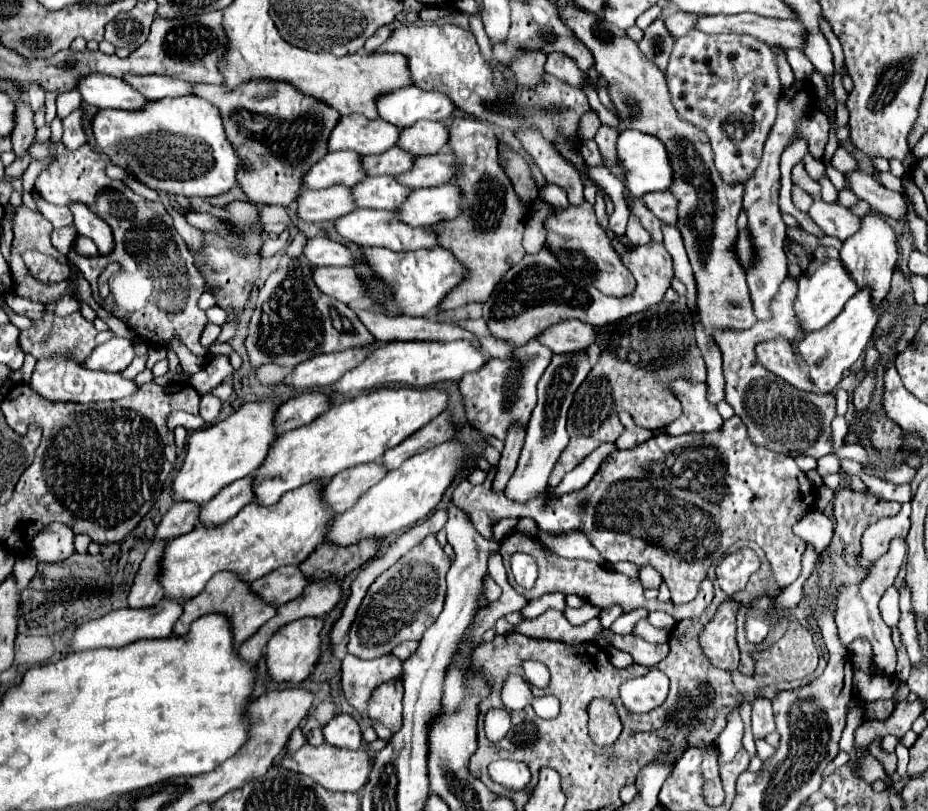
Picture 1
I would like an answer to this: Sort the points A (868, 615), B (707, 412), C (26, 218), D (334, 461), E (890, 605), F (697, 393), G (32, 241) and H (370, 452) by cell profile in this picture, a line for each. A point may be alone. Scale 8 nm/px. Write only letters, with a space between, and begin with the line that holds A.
A
B F
C G
D H
E

